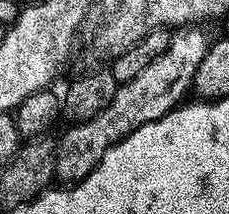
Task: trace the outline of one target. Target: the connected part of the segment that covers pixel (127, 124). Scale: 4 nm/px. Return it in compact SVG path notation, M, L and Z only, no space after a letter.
M186 28L175 33L165 52L156 56L156 60L152 60L152 64L148 64L148 68L144 68L136 80L119 85L116 96L112 96L112 104L108 104L100 116L92 116L92 120L75 122L65 127L66 135L57 139L54 155L54 172L59 183L81 182L84 176L88 176L88 172L92 172L92 168L100 164L108 148L127 138L136 128L160 120L185 99L182 97L186 90L188 94L193 87L194 73L208 49L208 38L198 30L201 29Z

